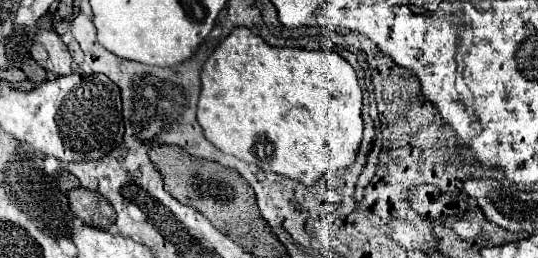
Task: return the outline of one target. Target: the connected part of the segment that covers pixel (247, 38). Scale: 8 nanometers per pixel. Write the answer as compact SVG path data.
M236 27L210 53L200 73L202 91L198 123L204 137L220 151L254 163L264 171L312 185L320 175L352 165L362 141L362 89L354 67L332 51L306 51L296 47L272 47L248 27Z

